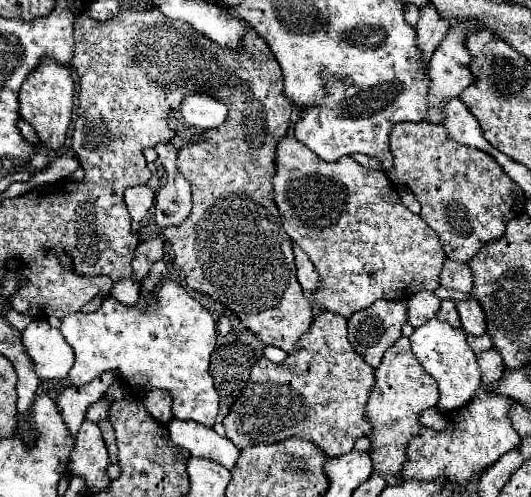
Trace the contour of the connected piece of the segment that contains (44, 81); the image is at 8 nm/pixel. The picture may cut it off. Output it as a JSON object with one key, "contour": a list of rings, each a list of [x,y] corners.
{"contour":[[[43,59],[41,65],[29,73],[25,83],[21,85],[19,91],[19,113],[21,117],[35,129],[39,141],[53,149],[59,151],[65,145],[67,129],[71,123],[71,109],[73,109],[73,79],[67,67],[57,65],[53,59]]]}

